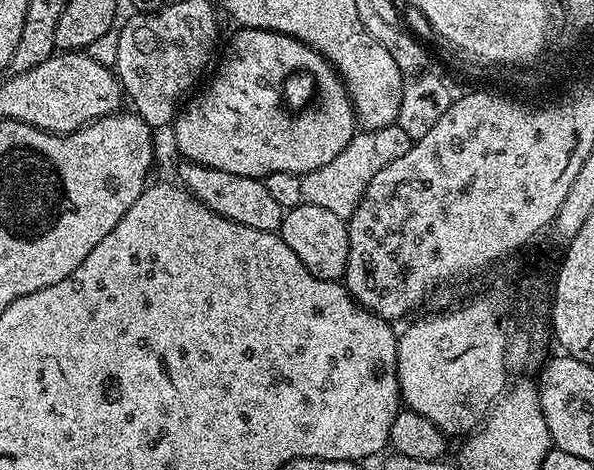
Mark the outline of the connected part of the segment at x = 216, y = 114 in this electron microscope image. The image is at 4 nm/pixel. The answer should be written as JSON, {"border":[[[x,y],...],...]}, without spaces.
{"border":[[[240,27],[237,35],[228,43],[224,51],[224,60],[220,63],[220,72],[207,80],[208,88],[201,95],[193,94],[177,111],[170,132],[176,138],[176,147],[184,154],[183,158],[190,163],[200,163],[210,169],[222,169],[222,173],[234,173],[238,177],[254,177],[263,181],[270,173],[294,173],[305,176],[312,171],[318,171],[327,165],[344,149],[351,141],[352,136],[358,131],[356,112],[352,110],[352,101],[348,97],[348,90],[344,87],[344,81],[336,74],[330,63],[321,57],[320,52],[307,47],[302,41],[298,41],[289,35],[274,33],[266,29],[254,29],[253,27]]]}

